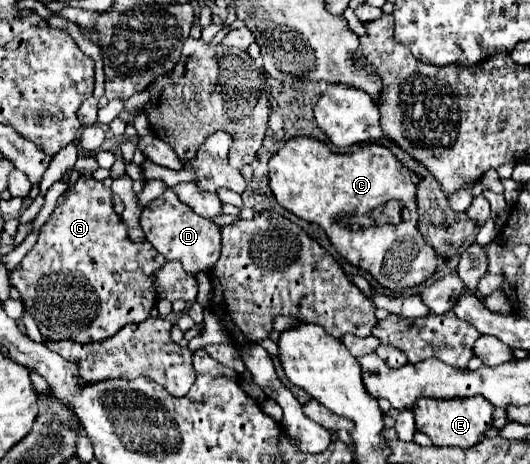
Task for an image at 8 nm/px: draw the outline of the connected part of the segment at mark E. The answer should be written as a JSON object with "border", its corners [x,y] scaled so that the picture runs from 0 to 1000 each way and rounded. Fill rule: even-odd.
{"border":[[[908,853],[874,858],[874,862],[809,862],[791,858],[779,871],[787,927],[806,935],[821,961],[862,961],[862,966],[892,966],[911,948],[911,935],[930,914],[934,875]]]}

